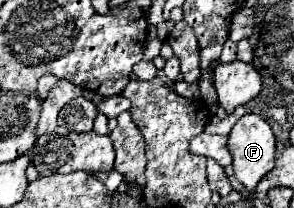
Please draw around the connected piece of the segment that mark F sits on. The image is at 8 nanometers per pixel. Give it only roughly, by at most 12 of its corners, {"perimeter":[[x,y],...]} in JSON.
{"perimeter":[[257,113],[229,133],[235,179],[249,191],[275,167],[275,135]]}

